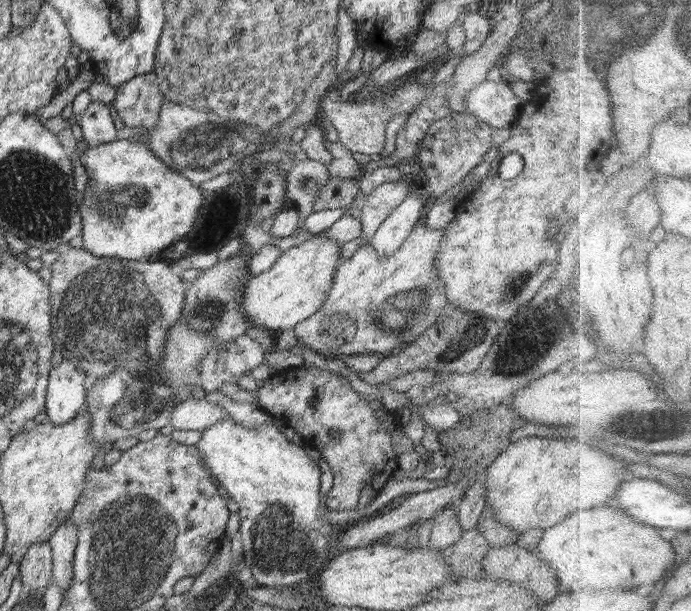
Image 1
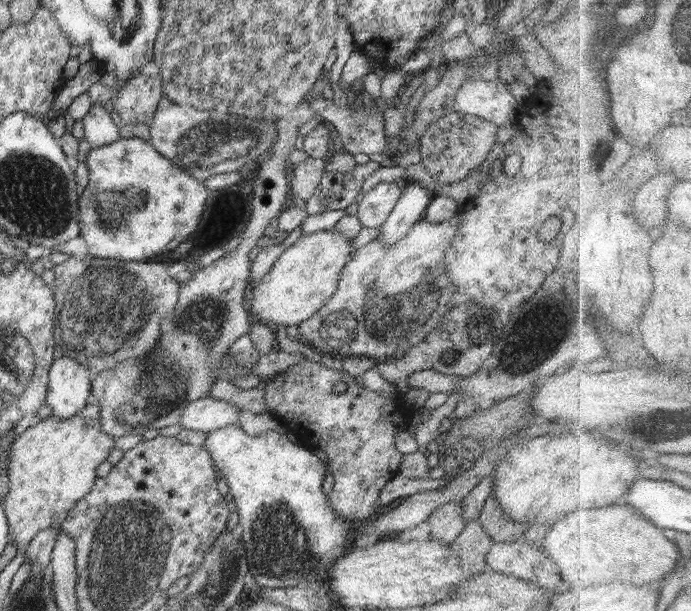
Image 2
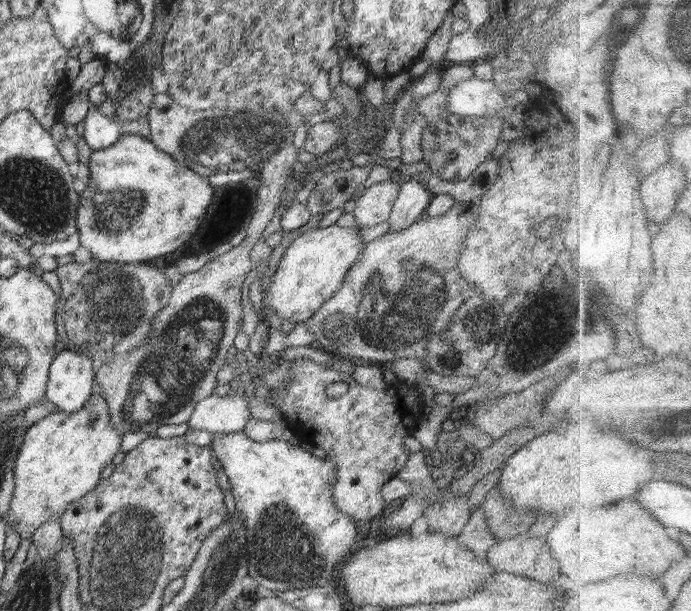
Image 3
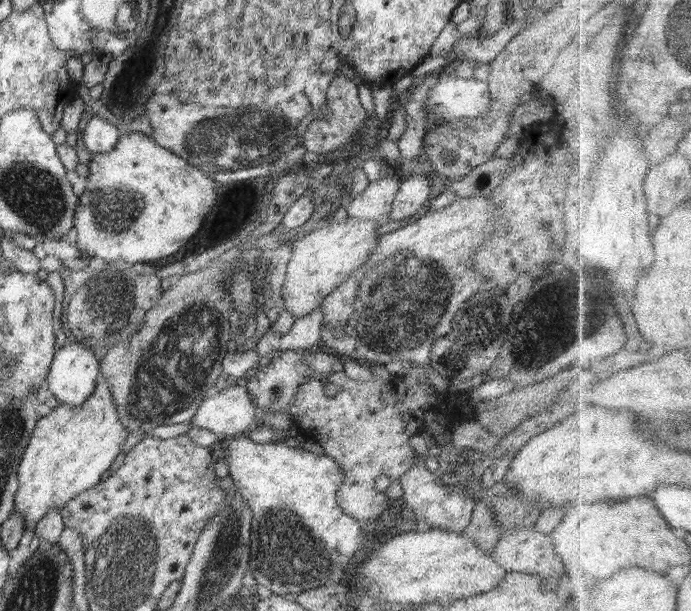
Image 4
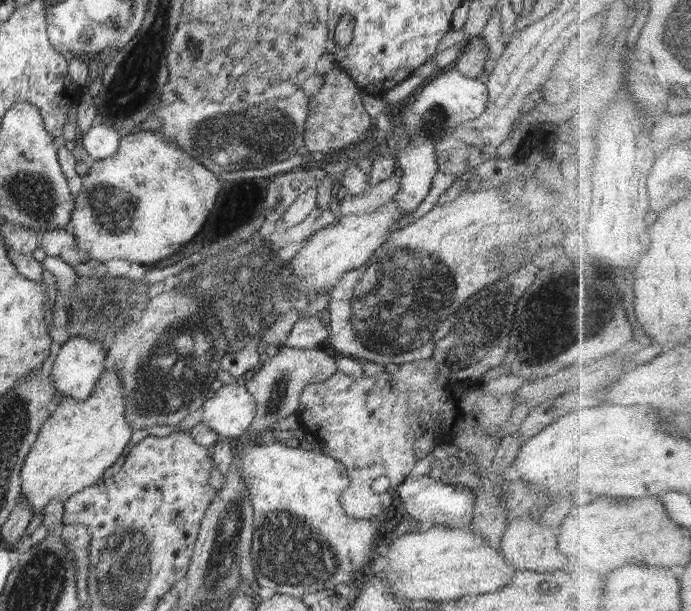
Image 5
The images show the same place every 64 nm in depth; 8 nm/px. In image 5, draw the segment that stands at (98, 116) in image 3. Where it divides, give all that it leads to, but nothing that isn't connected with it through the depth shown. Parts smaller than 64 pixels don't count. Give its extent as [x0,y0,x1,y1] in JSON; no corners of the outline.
[83,123,122,161]

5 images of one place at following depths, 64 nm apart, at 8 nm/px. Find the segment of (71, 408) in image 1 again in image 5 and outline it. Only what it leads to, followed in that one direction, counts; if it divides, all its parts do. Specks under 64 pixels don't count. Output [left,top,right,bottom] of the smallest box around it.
[51,338,107,401]

